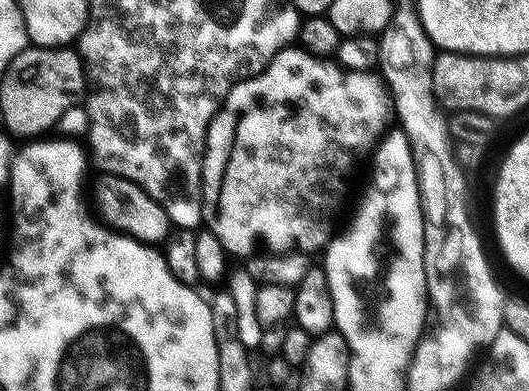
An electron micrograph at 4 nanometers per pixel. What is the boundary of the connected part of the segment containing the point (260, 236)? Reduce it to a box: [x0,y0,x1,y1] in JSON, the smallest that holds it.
[201,47,391,259]

